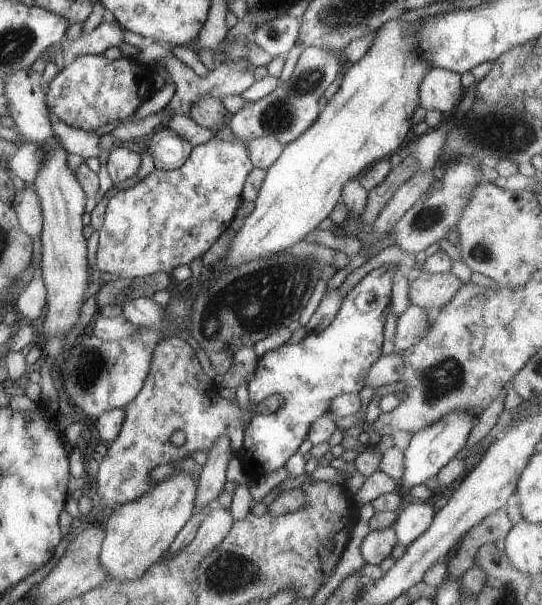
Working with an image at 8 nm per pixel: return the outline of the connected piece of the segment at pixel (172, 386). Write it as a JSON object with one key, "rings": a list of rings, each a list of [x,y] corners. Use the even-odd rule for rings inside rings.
{"rings":[[[165,336],[155,346],[150,361],[149,375],[135,399],[124,407],[124,422],[121,431],[115,441],[107,445],[107,454],[103,456],[99,473],[95,479],[92,479],[93,488],[90,492],[95,497],[95,502],[103,503],[115,510],[124,503],[137,500],[140,495],[147,493],[155,485],[156,482],[151,481],[150,473],[157,465],[178,464],[183,459],[192,457],[195,451],[203,450],[208,453],[208,449],[220,435],[229,434],[234,451],[239,451],[244,442],[241,415],[236,399],[229,401],[218,394],[215,383],[207,376],[197,359],[197,350],[184,339],[177,336]],[[174,431],[186,433],[186,442],[180,447],[175,447],[171,442],[171,435]]]}

